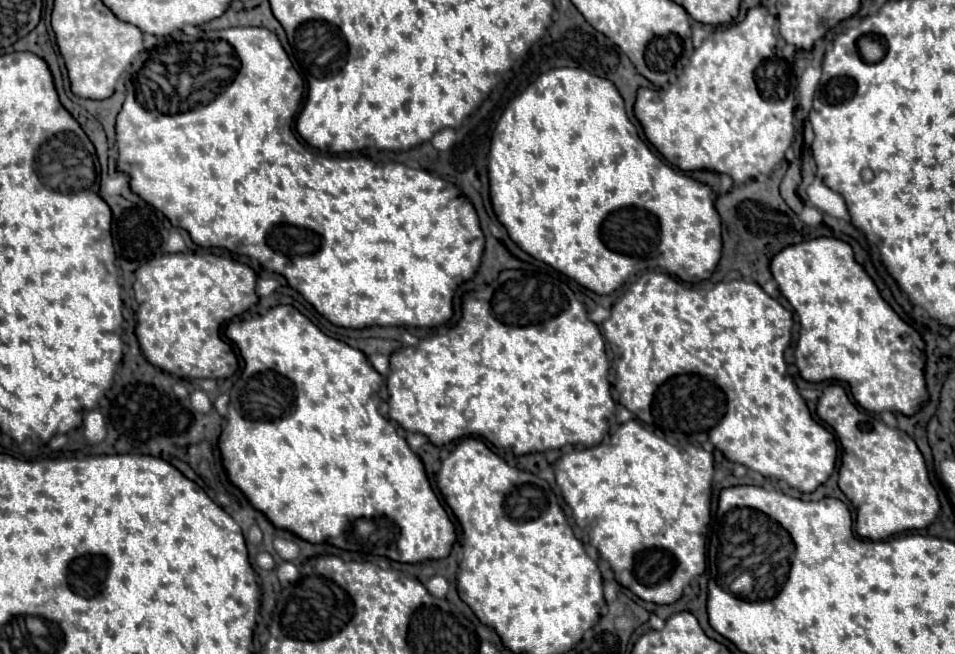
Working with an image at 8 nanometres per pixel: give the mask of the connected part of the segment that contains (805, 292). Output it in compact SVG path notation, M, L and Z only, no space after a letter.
M832 237L798 243L780 251L772 259L770 269L780 287L780 293L790 301L800 319L800 337L794 355L800 375L806 381L846 381L852 387L854 399L872 413L892 411L910 417L928 401L924 379L926 343L922 335L904 323L896 311L880 297L876 283L854 259L854 251L848 243Z

